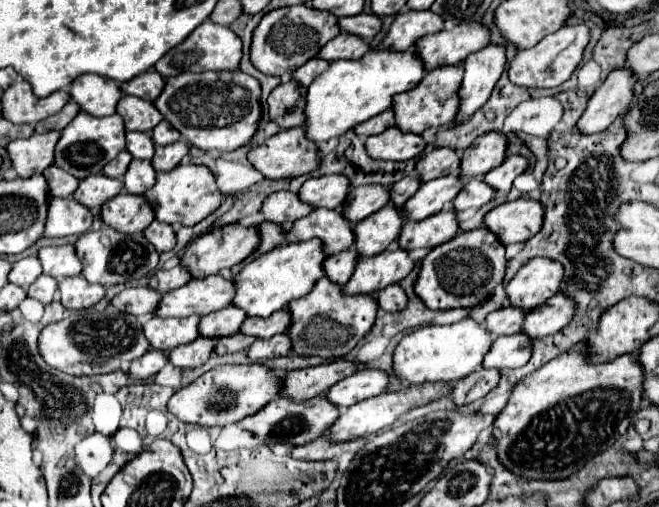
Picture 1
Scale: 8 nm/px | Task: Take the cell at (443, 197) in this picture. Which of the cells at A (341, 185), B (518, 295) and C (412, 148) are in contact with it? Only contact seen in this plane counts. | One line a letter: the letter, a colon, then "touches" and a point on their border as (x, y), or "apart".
A: apart
B: apart
C: apart

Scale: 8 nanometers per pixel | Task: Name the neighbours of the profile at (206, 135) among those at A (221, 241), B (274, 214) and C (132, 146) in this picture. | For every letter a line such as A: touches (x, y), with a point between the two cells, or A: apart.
A: apart
B: apart
C: apart

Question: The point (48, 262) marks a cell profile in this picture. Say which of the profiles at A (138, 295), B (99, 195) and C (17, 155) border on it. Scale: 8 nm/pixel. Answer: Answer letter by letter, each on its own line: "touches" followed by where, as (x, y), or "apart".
A: apart
B: apart
C: apart

